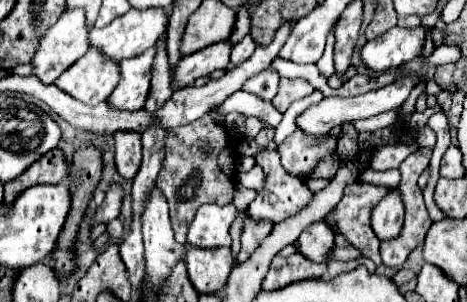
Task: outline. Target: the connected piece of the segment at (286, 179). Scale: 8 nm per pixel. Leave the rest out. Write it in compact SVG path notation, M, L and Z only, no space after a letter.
M261 150L255 156L255 162L265 170L267 190L277 196L275 202L269 202L265 194L259 194L249 204L247 212L255 220L271 220L277 224L289 216L295 216L313 200L309 186L283 170L277 150Z

